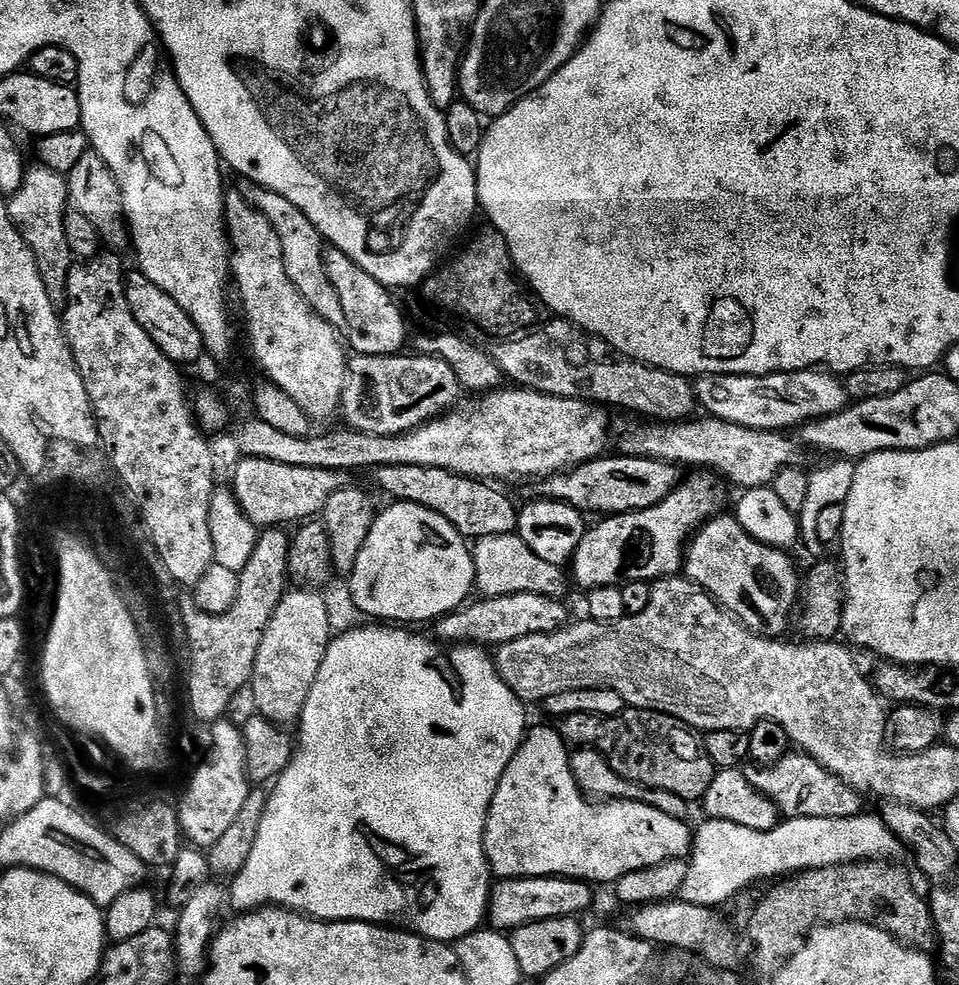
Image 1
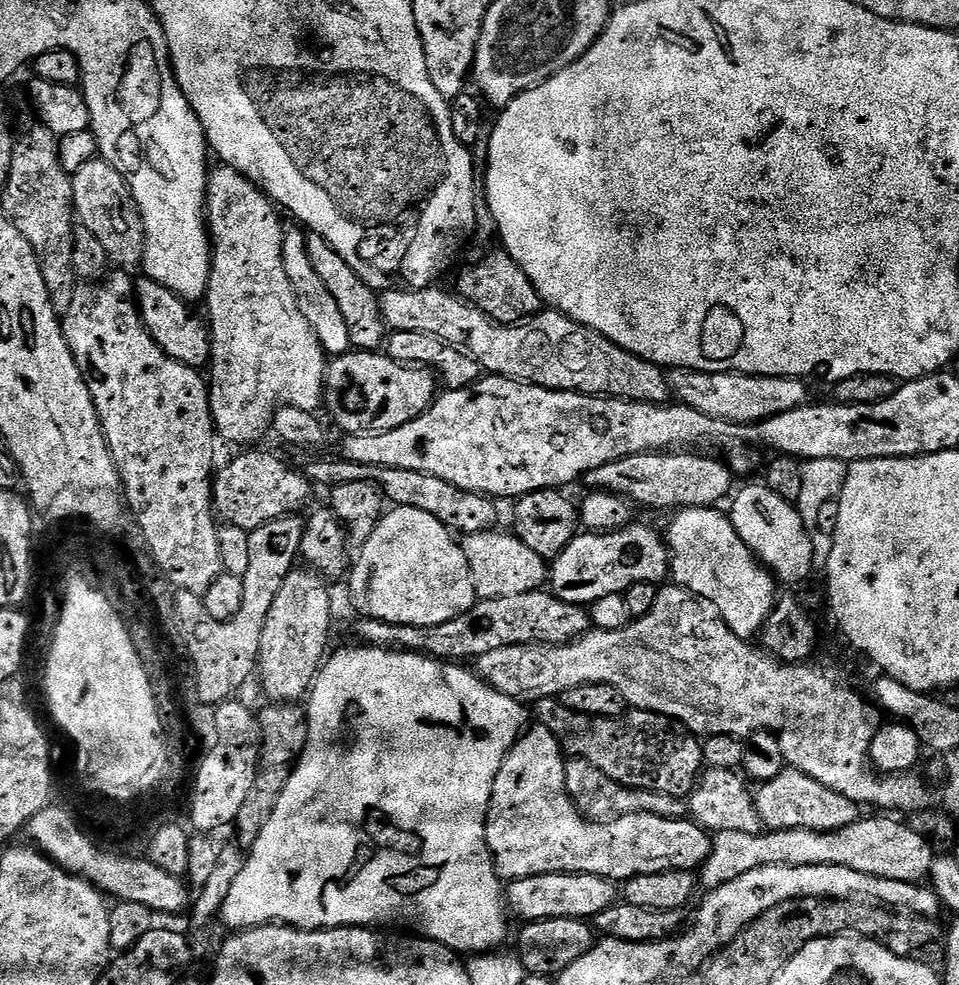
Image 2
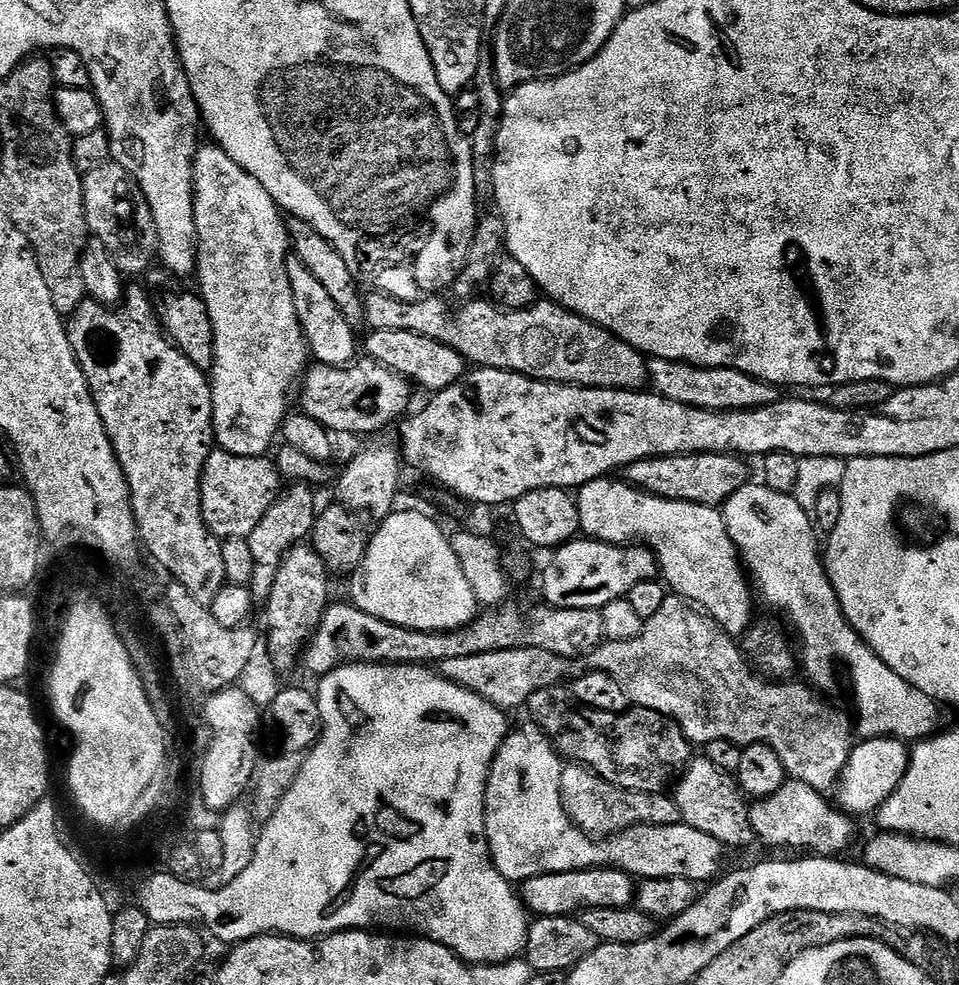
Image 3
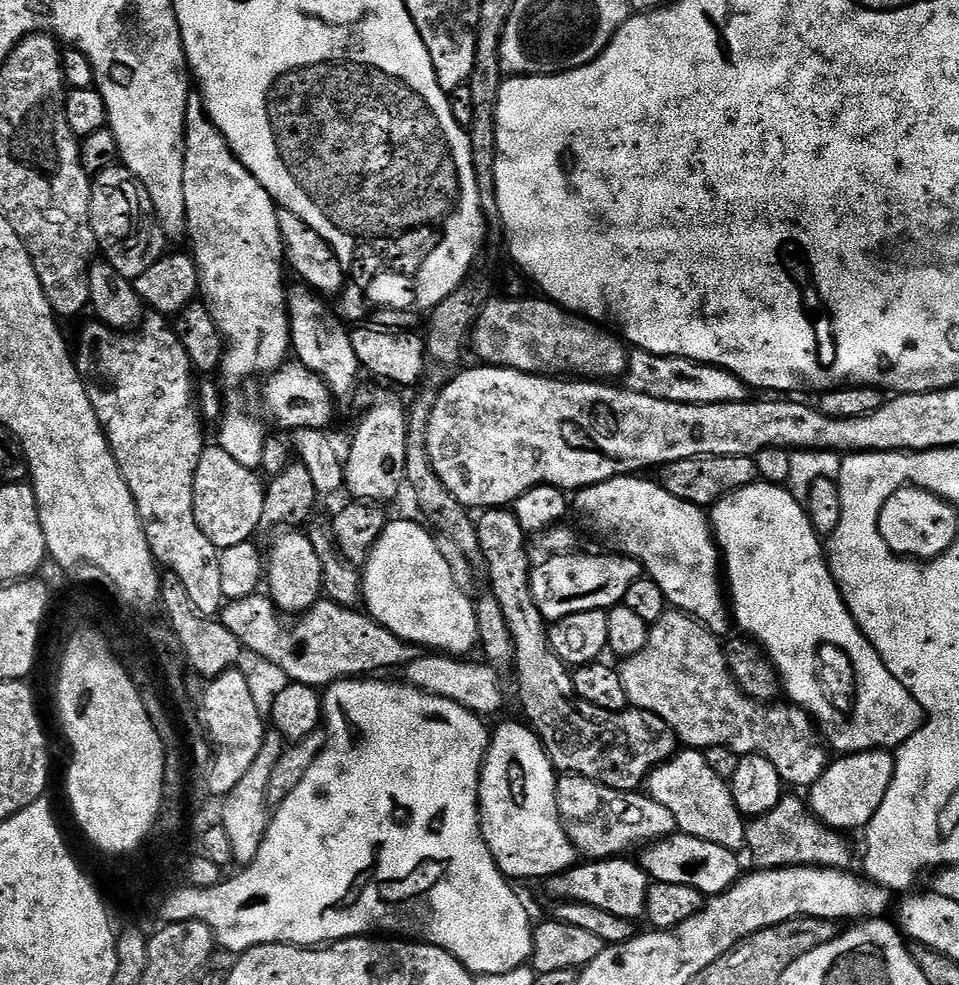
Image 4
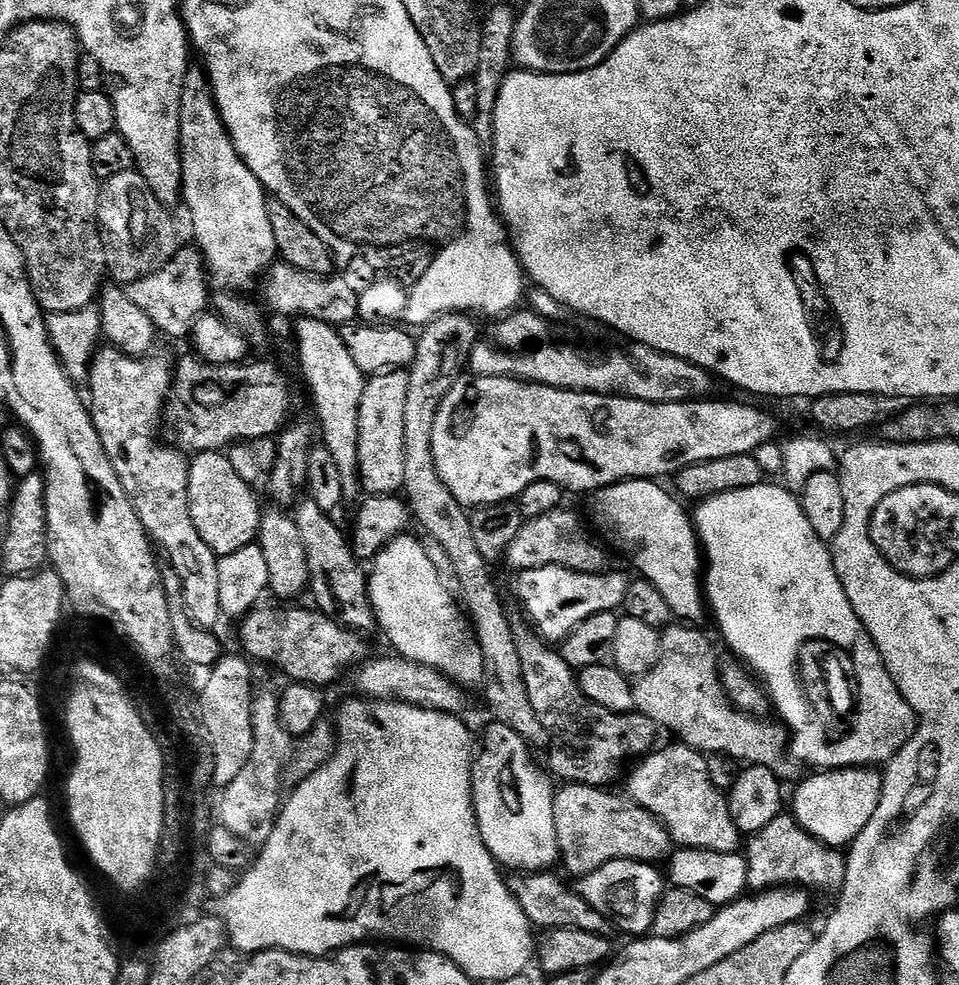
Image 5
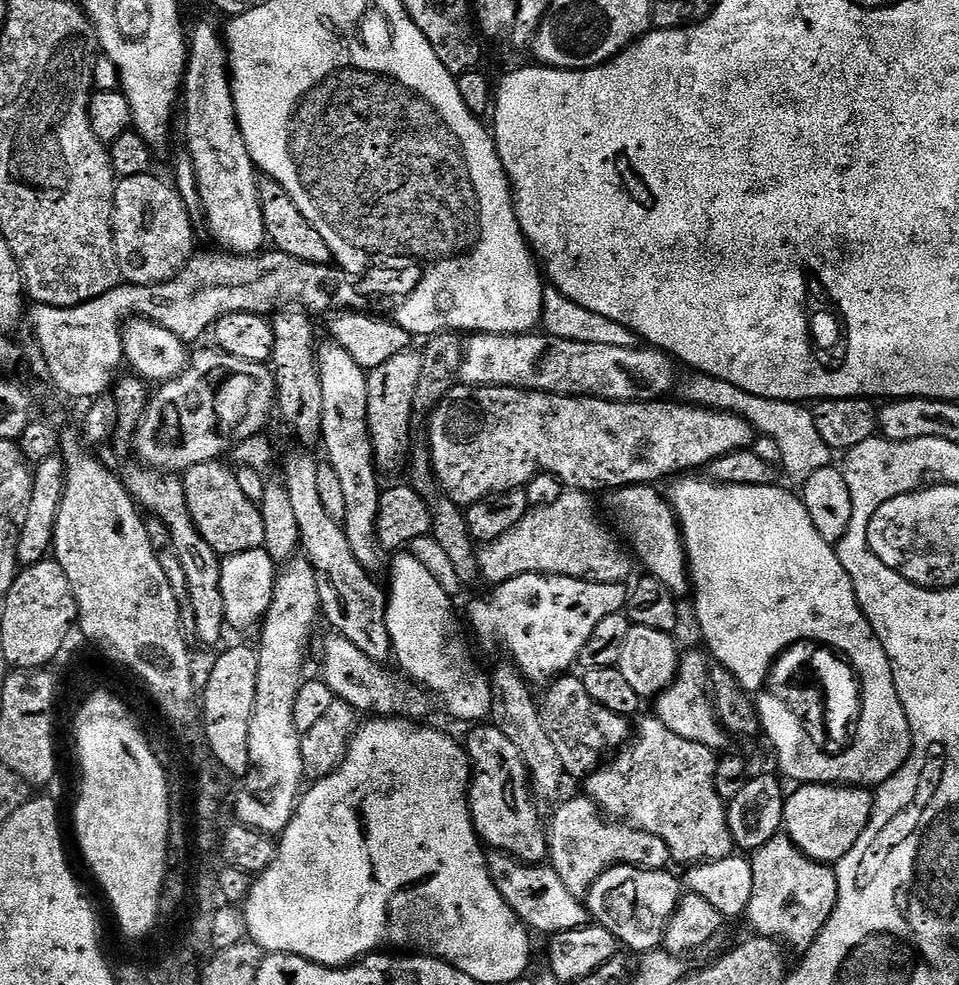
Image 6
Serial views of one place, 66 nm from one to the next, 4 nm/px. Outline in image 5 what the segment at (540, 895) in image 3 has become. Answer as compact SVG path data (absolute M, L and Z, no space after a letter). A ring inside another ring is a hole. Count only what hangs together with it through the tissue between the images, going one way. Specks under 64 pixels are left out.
M642 860L606 862L598 870L579 877L578 891L589 906L615 927L617 924L622 931L629 932L629 937L644 938L651 933L656 908L666 891L665 873L658 869L656 864L645 864Z

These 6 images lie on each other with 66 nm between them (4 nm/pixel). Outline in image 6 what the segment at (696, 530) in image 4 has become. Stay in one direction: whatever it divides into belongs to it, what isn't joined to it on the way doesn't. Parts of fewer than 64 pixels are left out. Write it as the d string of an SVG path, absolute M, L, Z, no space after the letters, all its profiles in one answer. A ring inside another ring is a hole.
M630 484L627 488L609 491L607 515L610 520L612 515L611 523L615 531L626 541L635 559L639 563L640 560L644 563L643 571L647 575L658 578L658 582L665 584L672 591L673 596L680 598L683 597L683 592L685 595L690 588L683 537L680 535L680 528L671 503L665 497L663 500L655 492L656 490L655 487L646 484Z

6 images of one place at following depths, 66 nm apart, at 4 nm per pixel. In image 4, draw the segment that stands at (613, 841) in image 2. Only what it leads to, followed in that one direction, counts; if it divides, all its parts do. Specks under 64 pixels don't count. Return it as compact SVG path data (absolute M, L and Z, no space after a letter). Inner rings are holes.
M519 719L508 720L493 727L488 741L488 752L484 755L484 765L480 771L480 833L486 846L500 867L500 873L509 881L547 881L550 876L559 876L577 863L576 847L570 842L564 823L558 814L556 782L558 773L552 766L552 759L544 748L540 737ZM677 834L667 840L653 840L640 854L638 863L647 872L649 881L690 886L706 898L722 895L730 886L734 886L742 875L741 857L737 853L726 850L726 846L714 846L714 842L706 842L693 836Z

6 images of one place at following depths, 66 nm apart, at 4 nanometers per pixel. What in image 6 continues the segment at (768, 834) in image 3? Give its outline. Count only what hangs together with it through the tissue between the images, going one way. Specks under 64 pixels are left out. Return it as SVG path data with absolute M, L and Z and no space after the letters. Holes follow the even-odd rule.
M787 834L770 838L766 846L751 853L754 874L754 894L746 921L757 936L775 940L785 949L797 948L803 954L812 947L826 926L838 902L838 882L835 867L811 860Z

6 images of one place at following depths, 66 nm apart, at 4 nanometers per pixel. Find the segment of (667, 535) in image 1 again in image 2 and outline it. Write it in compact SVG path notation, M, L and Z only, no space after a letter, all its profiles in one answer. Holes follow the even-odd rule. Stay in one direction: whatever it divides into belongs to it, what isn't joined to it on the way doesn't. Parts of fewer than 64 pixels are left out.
M629 523L610 532L585 531L575 536L551 561L550 591L562 602L590 606L598 598L623 594L632 584L650 582L660 586L669 579L670 561L665 537L648 524Z

